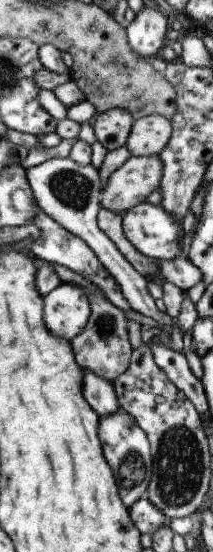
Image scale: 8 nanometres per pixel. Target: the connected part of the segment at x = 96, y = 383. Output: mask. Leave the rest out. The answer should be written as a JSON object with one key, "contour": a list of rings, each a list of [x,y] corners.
{"contour":[[[84,370],[83,394],[85,400],[95,408],[100,418],[117,413],[120,405],[117,401],[113,386],[107,380],[97,377],[93,372]]]}

